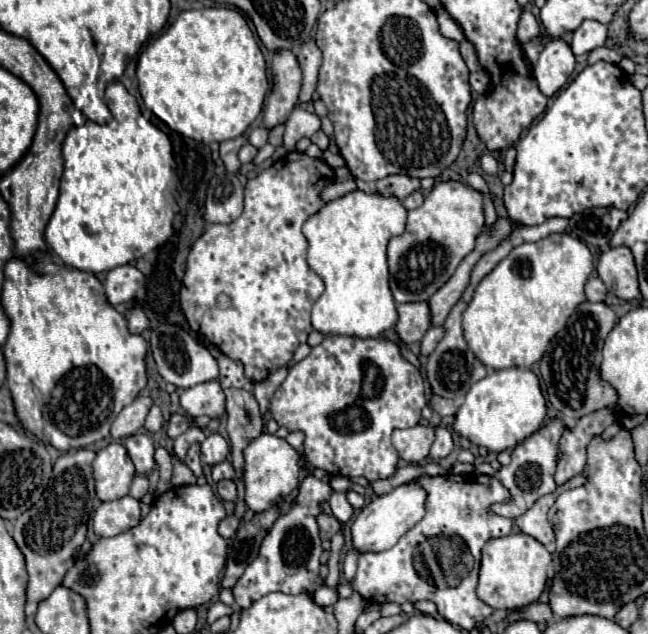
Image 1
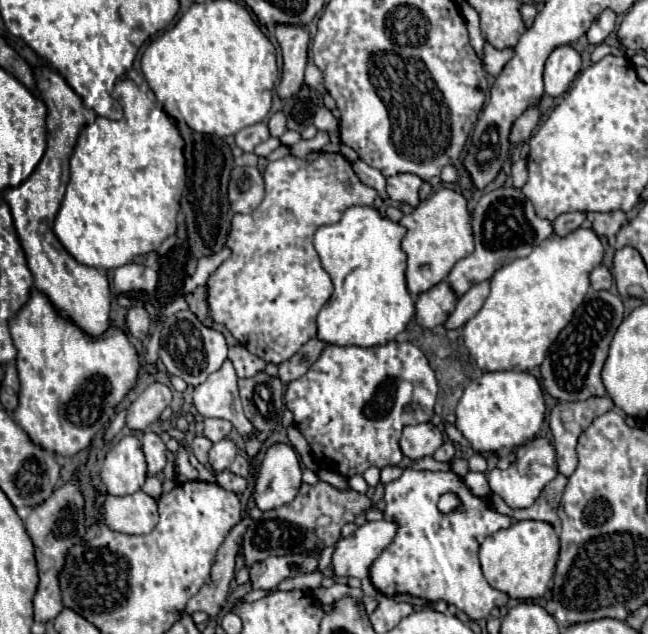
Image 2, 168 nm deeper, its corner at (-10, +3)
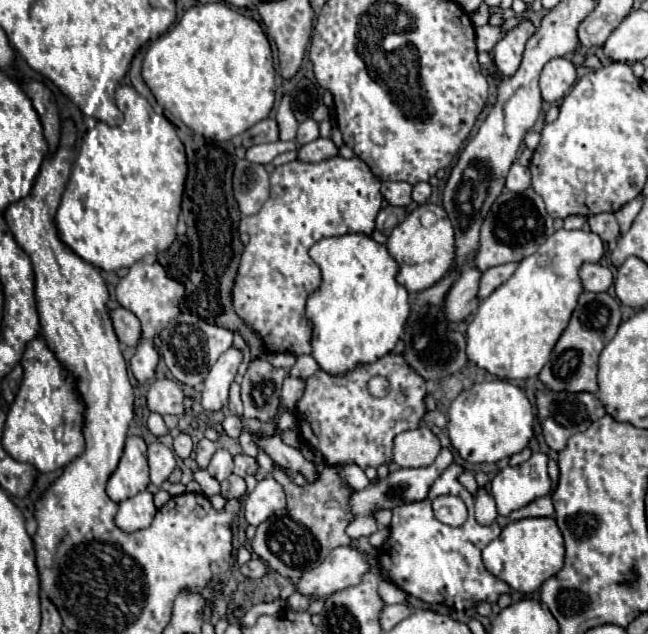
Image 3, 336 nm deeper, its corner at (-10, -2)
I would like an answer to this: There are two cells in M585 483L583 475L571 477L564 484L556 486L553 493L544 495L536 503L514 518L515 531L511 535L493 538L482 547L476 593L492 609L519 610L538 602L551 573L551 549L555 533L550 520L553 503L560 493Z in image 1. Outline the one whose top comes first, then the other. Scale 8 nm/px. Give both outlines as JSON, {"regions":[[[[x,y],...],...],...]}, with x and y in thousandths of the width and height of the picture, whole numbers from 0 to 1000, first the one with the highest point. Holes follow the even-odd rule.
{"regions":[[[[900,749],[881,752],[870,763],[860,765],[853,778],[829,787],[815,806],[793,817],[792,825],[796,838],[819,844],[844,863],[855,860],[856,841],[849,820],[853,793],[858,792],[864,778],[892,768],[900,762],[903,762]]],[[[793,838],[789,844],[761,849],[744,863],[735,935],[759,961],[801,962],[830,950],[849,913],[852,879],[849,863],[819,844]]]]}

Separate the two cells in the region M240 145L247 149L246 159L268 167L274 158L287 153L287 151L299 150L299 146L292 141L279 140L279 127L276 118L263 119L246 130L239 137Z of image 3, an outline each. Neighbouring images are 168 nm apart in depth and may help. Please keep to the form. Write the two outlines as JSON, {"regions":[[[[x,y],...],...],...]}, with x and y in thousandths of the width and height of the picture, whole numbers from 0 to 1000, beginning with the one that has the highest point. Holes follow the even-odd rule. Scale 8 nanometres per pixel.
{"regions":[[[[421,183],[395,194],[369,216],[370,229],[381,237],[392,229],[423,222],[431,222],[431,200]]],[[[423,222],[417,226],[404,226],[400,229],[392,229],[383,233],[380,241],[380,251],[392,257],[400,257],[414,263],[418,260],[423,249],[427,246],[443,241],[443,238],[461,237],[461,230],[451,222]]]]}

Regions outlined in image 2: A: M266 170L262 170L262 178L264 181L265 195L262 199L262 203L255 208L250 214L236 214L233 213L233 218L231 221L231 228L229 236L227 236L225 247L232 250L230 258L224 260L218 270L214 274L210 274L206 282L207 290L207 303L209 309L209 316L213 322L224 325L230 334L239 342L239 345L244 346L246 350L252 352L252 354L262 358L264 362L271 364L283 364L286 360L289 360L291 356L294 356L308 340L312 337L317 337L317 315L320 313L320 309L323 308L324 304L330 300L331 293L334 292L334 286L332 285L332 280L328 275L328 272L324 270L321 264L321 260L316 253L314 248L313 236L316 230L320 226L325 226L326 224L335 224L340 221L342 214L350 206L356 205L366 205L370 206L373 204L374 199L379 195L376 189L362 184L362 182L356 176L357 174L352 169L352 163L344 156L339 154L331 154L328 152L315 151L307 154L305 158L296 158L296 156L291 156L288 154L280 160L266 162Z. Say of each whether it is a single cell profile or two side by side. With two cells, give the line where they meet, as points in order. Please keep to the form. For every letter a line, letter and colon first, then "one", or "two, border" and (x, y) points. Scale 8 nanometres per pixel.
A: one

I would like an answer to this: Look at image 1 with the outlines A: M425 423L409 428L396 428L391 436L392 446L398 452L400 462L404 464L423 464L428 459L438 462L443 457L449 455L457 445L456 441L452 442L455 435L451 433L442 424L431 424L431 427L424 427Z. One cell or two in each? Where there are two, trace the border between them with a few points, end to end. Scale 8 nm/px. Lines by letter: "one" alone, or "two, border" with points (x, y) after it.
A: two, border (435, 425), (434, 439), (429, 448), (429, 458)

